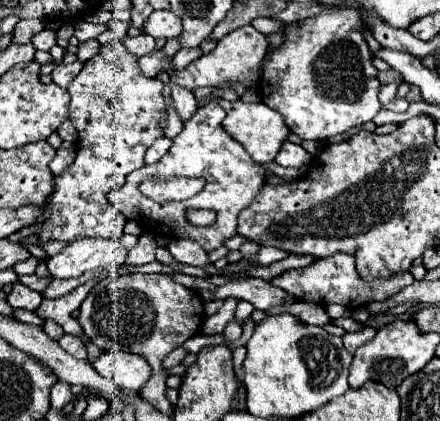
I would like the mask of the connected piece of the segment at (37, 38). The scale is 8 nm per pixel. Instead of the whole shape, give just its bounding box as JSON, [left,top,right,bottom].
[31,30,55,52]

